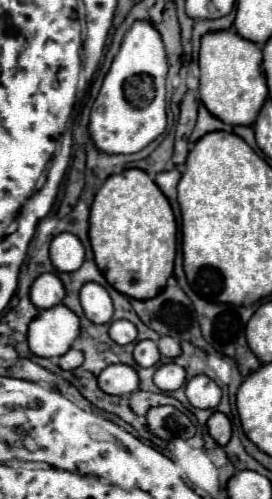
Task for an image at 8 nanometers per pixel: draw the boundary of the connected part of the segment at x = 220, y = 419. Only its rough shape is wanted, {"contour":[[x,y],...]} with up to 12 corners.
{"contour":[[214,411],[208,433],[218,445],[230,441],[232,429],[224,413]]}

